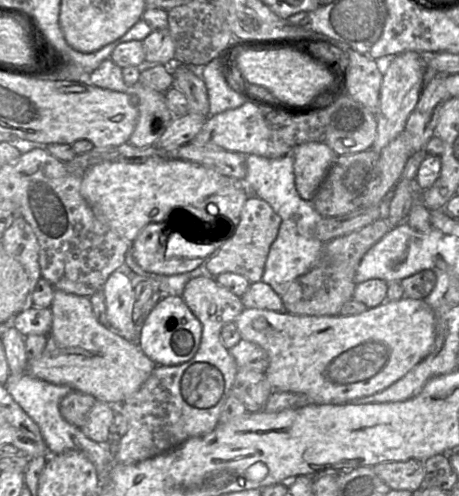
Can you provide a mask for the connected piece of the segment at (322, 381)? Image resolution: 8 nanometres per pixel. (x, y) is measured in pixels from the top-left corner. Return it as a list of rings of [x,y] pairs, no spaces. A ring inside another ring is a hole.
[[[403,297],[397,301],[369,308],[358,315],[309,316],[267,309],[244,308],[235,318],[241,339],[255,343],[268,354],[269,365],[264,372],[274,391],[308,395],[313,404],[344,404],[380,392],[409,372],[432,350],[436,319],[424,299]]]

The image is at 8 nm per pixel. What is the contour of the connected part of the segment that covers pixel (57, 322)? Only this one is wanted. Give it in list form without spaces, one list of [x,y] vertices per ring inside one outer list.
[[[54,290],[50,309],[52,327],[47,335],[46,347],[38,358],[28,360],[27,374],[52,384],[69,386],[73,390],[92,395],[97,401],[118,407],[139,390],[157,366],[143,353],[138,343],[125,339],[109,326],[98,322],[90,297]]]

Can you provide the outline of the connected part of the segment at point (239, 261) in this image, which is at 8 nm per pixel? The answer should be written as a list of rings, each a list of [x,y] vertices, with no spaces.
[[[250,195],[243,205],[239,223],[233,234],[205,262],[205,273],[214,278],[222,273],[234,273],[244,276],[250,283],[261,281],[266,259],[280,224],[281,218],[265,200]]]

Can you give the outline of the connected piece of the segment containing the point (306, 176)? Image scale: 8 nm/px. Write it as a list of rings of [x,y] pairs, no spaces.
[[[306,142],[292,149],[295,187],[299,196],[311,201],[337,158],[324,142]]]

